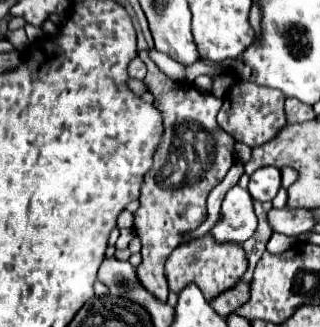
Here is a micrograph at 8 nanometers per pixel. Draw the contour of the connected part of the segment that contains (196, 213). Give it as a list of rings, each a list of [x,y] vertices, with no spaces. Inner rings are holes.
[[[147,49],[139,53],[139,57],[147,65],[147,75],[143,79],[147,91],[153,95],[153,107],[159,109],[163,117],[163,137],[157,145],[153,157],[153,169],[149,169],[147,177],[143,177],[141,195],[139,195],[139,209],[133,213],[133,229],[141,239],[141,265],[135,269],[139,275],[139,283],[159,301],[167,301],[169,289],[163,275],[163,265],[173,249],[185,243],[185,235],[189,241],[189,233],[197,229],[207,219],[205,201],[209,191],[223,181],[227,171],[231,169],[233,145],[235,139],[225,133],[217,125],[217,113],[223,105],[223,99],[215,97],[213,93],[201,93],[189,83],[175,83],[165,77],[157,65],[147,57]],[[199,147],[219,147],[219,157],[209,153],[201,157],[197,153]]]

